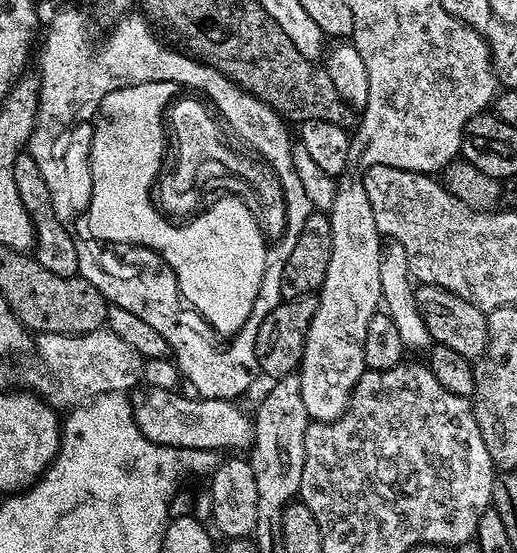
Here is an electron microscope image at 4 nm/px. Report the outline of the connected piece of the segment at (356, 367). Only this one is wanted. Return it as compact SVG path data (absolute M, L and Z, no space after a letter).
M343 178L334 200L330 203L328 218L330 220L330 260L326 276L317 292L318 308L316 317L312 317L312 325L308 325L308 333L304 341L304 353L296 372L300 381L300 397L304 397L304 409L311 420L316 423L331 423L346 412L350 400L350 391L360 381L363 371L367 370L364 361L364 336L368 334L368 321L379 314L383 302L380 283L380 249L383 236L378 231L370 231L366 223L370 223L370 215L358 215L358 199L362 199L361 178Z

